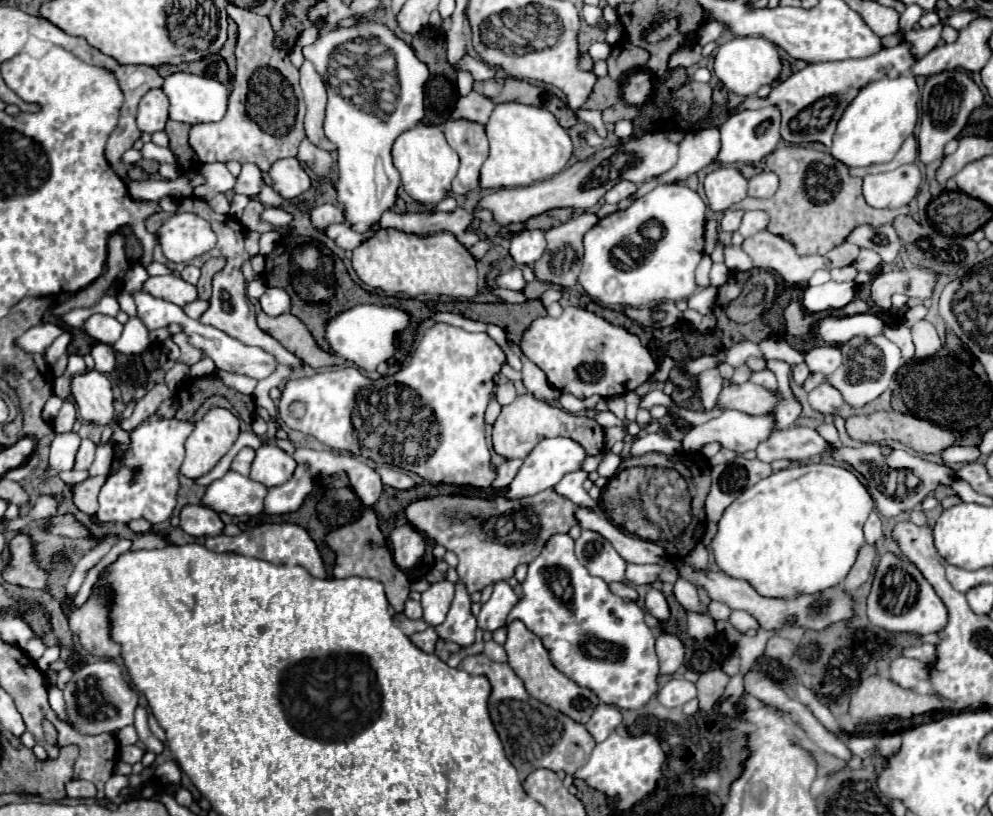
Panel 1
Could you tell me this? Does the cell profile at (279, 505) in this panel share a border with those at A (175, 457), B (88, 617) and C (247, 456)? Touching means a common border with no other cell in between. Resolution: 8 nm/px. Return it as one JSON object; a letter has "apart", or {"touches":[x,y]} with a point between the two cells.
{"A":"apart","B":"apart","C":"apart"}

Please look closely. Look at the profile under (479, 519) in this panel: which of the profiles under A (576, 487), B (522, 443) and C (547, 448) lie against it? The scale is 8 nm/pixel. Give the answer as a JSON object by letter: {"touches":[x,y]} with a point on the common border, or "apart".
{"A":{"touches":[564,496]},"B":"apart","C":{"touches":[526,496]}}

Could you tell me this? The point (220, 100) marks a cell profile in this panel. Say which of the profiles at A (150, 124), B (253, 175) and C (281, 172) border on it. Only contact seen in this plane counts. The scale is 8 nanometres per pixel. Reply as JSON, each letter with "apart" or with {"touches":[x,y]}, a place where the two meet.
{"A":{"touches":[168,101]},"B":"apart","C":"apart"}

